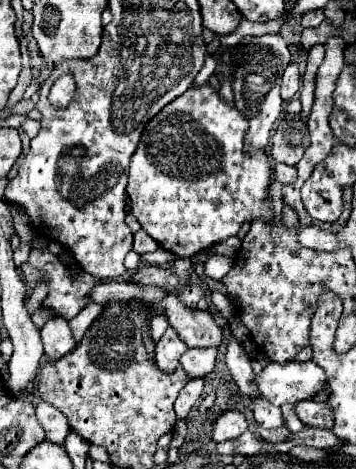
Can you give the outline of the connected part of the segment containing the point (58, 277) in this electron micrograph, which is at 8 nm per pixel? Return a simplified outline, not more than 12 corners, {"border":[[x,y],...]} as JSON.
{"border":[[48,249],[20,265],[34,289],[46,279],[44,307],[70,321],[90,303],[100,279],[72,275]]}

